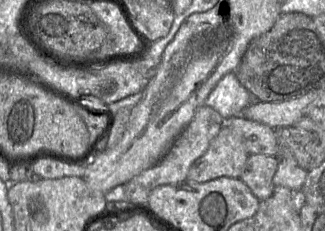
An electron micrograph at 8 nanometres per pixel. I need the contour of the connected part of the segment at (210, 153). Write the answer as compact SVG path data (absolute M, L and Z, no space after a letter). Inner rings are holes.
M223 126L204 155L191 165L187 179L204 183L222 176L240 178L249 155L241 136Z

